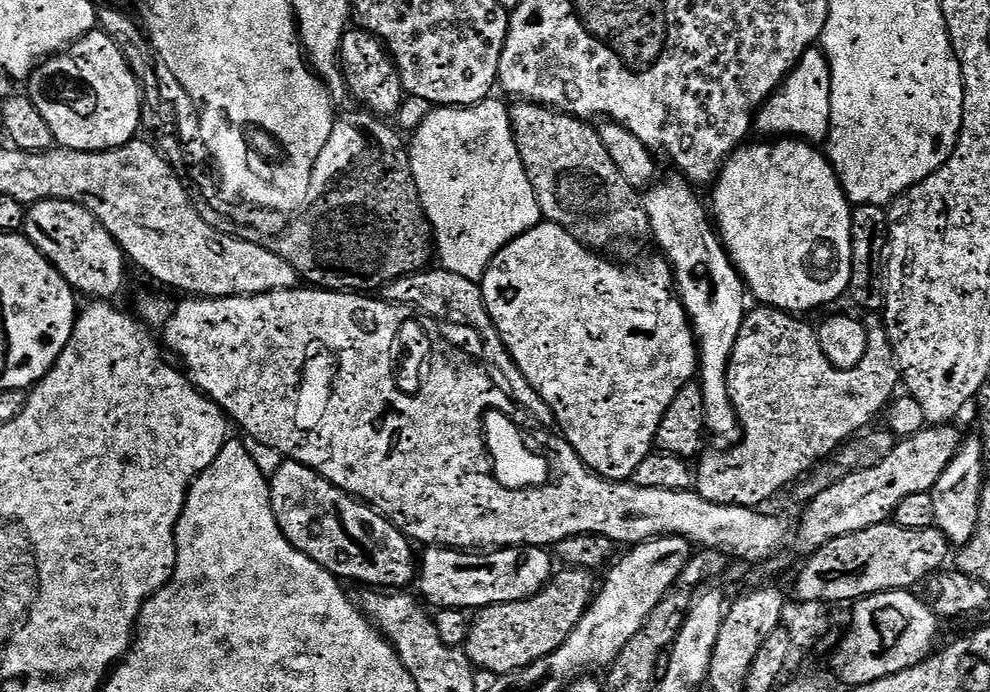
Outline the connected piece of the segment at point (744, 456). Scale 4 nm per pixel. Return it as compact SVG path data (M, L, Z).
M756 306L753 312L751 309L745 315L742 322L742 330L738 330L738 338L736 339L732 357L728 363L728 393L732 399L736 416L740 420L742 439L735 446L729 447L727 450L720 450L724 452L711 452L711 450L708 450L699 457L698 467L694 472L694 488L702 498L706 498L715 504L736 504L739 508L759 509L761 506L764 506L764 503L771 496L778 495L787 484L789 486L795 485L801 477L811 473L817 464L827 460L841 444L846 444L857 434L863 433L871 425L868 423L880 411L881 415L891 405L894 397L897 395L898 389L896 389L896 384L898 388L902 377L896 362L896 355L892 349L892 343L888 337L888 329L884 327L883 319L879 315L872 314L867 317L868 345L866 346L866 354L862 358L862 362L858 362L858 366L854 366L850 370L842 370L832 365L830 358L826 358L826 354L822 354L822 346L816 337L816 328L813 325L808 325L804 320L807 319L797 318L793 313L784 312L781 308L769 308L767 306Z

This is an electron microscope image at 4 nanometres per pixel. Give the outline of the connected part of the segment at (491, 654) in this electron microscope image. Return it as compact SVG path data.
M564 570L561 576L560 573L553 575L547 586L529 600L479 609L471 617L468 641L463 647L472 667L481 673L493 672L496 676L504 676L507 672L521 672L534 662L554 654L564 645L566 638L570 638L592 605L598 588L598 584L592 580L595 579L583 570Z

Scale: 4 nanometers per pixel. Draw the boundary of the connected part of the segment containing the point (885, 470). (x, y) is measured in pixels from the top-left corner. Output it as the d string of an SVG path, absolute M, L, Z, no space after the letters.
M925 426L918 434L903 437L890 454L890 458L884 459L879 466L873 466L871 470L858 470L858 474L842 478L842 482L830 486L830 490L822 490L818 498L807 501L805 508L808 509L800 520L801 546L808 548L807 550L815 550L842 534L854 534L858 530L866 530L875 524L885 523L904 498L910 498L910 494L931 492L938 478L942 478L952 459L960 452L962 435L960 436L958 429L952 427L956 426Z

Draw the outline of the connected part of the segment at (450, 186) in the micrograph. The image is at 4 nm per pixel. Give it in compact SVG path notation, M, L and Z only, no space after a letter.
M489 98L467 108L433 107L429 111L432 113L417 126L416 137L412 144L410 140L407 149L409 166L412 167L421 206L430 225L439 267L477 282L483 281L498 250L542 220L534 186L530 186L530 178L518 154L512 119L508 116L509 105L496 99Z

